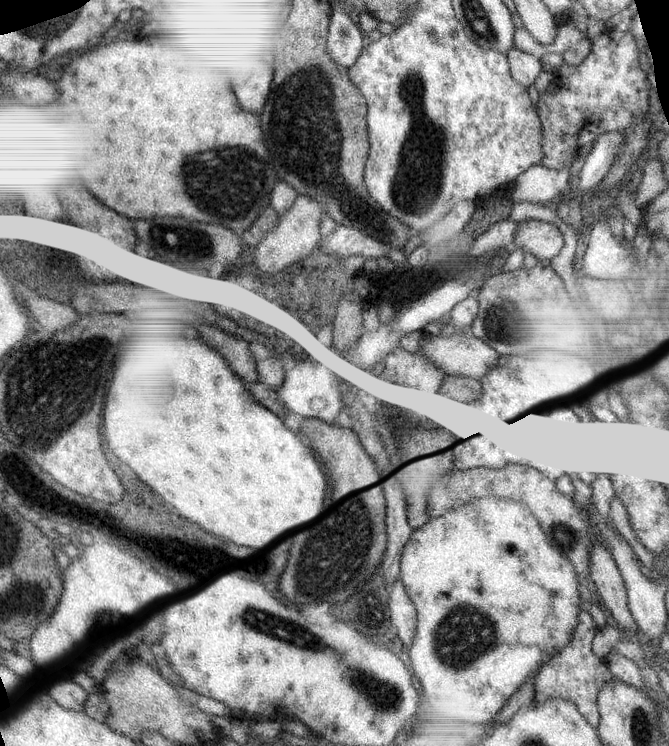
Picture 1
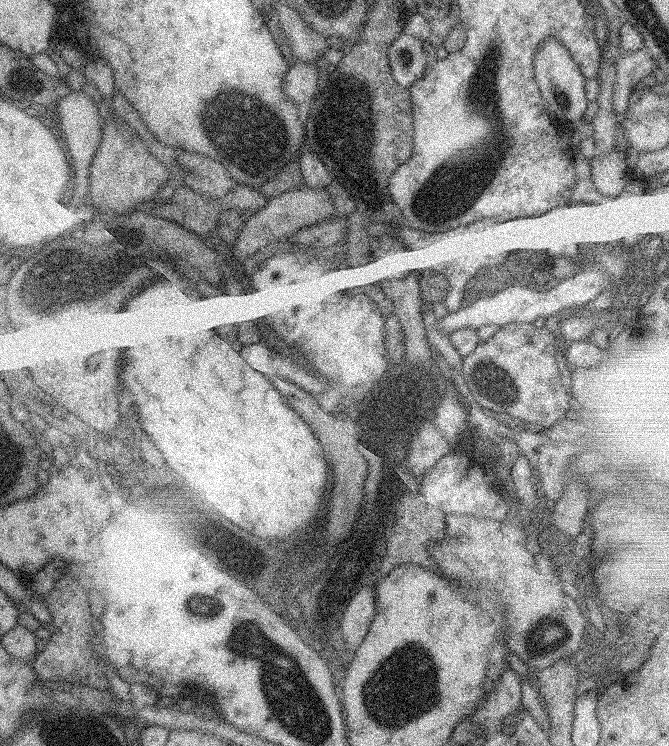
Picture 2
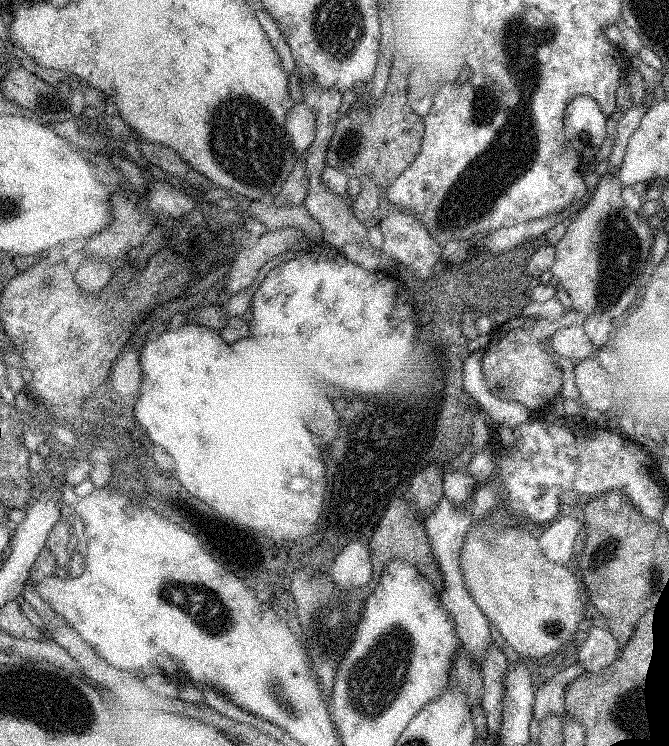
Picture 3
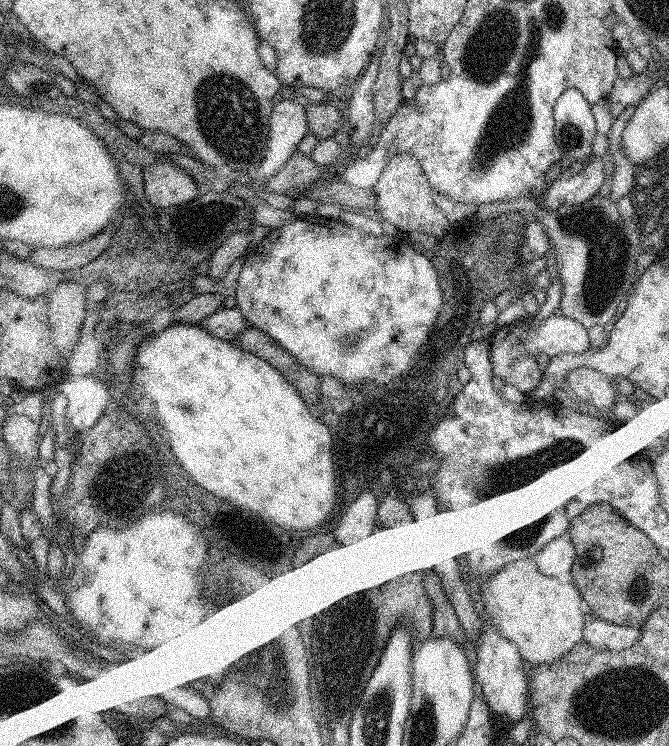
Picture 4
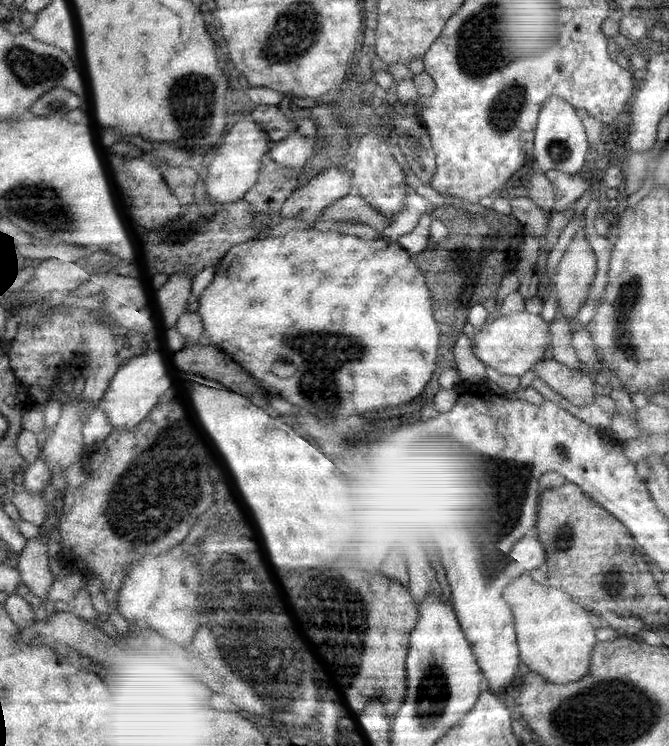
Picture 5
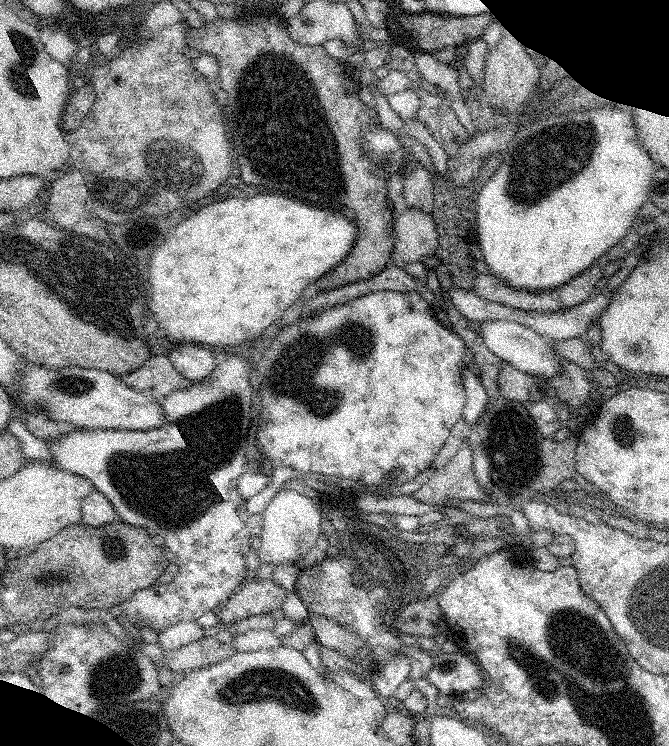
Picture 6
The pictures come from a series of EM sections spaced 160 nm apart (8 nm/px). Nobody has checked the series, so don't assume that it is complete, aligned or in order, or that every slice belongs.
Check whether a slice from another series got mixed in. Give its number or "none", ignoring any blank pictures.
none

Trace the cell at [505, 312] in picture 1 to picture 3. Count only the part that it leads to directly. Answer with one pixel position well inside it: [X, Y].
[515, 368]

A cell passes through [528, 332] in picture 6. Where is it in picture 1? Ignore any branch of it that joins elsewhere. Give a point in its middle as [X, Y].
[252, 78]

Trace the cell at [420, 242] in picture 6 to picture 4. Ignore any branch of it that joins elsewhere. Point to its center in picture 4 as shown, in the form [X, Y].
[235, 246]

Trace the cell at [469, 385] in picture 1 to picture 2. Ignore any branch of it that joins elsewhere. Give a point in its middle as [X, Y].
[428, 445]

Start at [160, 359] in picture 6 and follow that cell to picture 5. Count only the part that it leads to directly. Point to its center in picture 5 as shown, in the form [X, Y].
[422, 579]

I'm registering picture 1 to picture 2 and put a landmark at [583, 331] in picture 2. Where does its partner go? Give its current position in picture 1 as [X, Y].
[576, 243]

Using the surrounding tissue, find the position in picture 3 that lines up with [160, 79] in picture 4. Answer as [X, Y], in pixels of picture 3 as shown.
[169, 93]

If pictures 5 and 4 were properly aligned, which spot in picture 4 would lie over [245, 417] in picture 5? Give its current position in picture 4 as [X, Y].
[255, 386]

